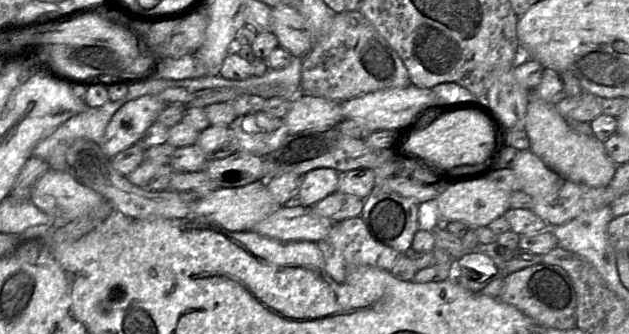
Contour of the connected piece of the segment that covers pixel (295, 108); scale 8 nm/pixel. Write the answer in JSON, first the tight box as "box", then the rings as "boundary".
{"box":[282,94,344,134],"boundary":[[[300,94],[292,99],[291,108],[282,120],[289,134],[295,134],[335,128],[344,117],[340,102]]]}

